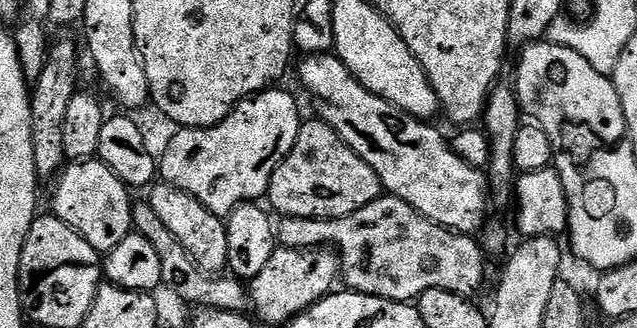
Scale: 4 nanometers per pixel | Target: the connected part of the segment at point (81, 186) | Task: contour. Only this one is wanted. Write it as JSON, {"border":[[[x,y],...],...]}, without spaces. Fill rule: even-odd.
{"border":[[[98,158],[68,162],[59,172],[55,185],[54,215],[68,223],[78,235],[85,237],[95,251],[106,253],[117,249],[117,245],[132,234],[132,192]]]}

